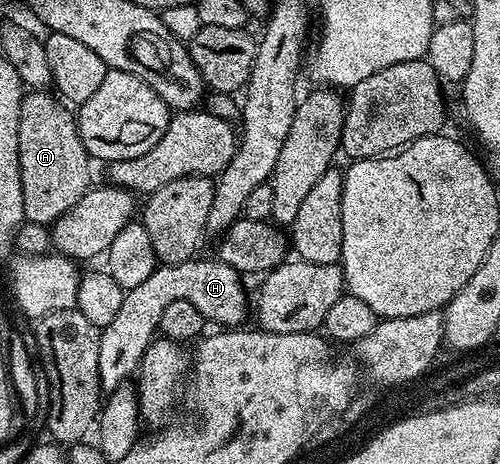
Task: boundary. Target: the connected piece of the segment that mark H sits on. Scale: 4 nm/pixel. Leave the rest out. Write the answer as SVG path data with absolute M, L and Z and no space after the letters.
M212 259L212 261L198 260L181 261L175 265L159 264L148 275L148 279L144 280L144 283L125 290L120 311L113 317L112 323L108 323L107 326L100 329L100 383L103 390L114 390L137 374L138 367L142 364L142 356L146 354L146 349L150 342L155 340L158 333L160 315L164 311L164 307L168 307L168 303L191 301L196 307L196 311L200 311L200 315L205 317L207 322L214 324L215 321L218 324L215 326L218 327L238 327L245 322L242 320L245 319L246 312L249 309L251 312L252 305L251 302L250 305L246 302L246 289L242 286L242 281L244 281L243 274L219 259Z

